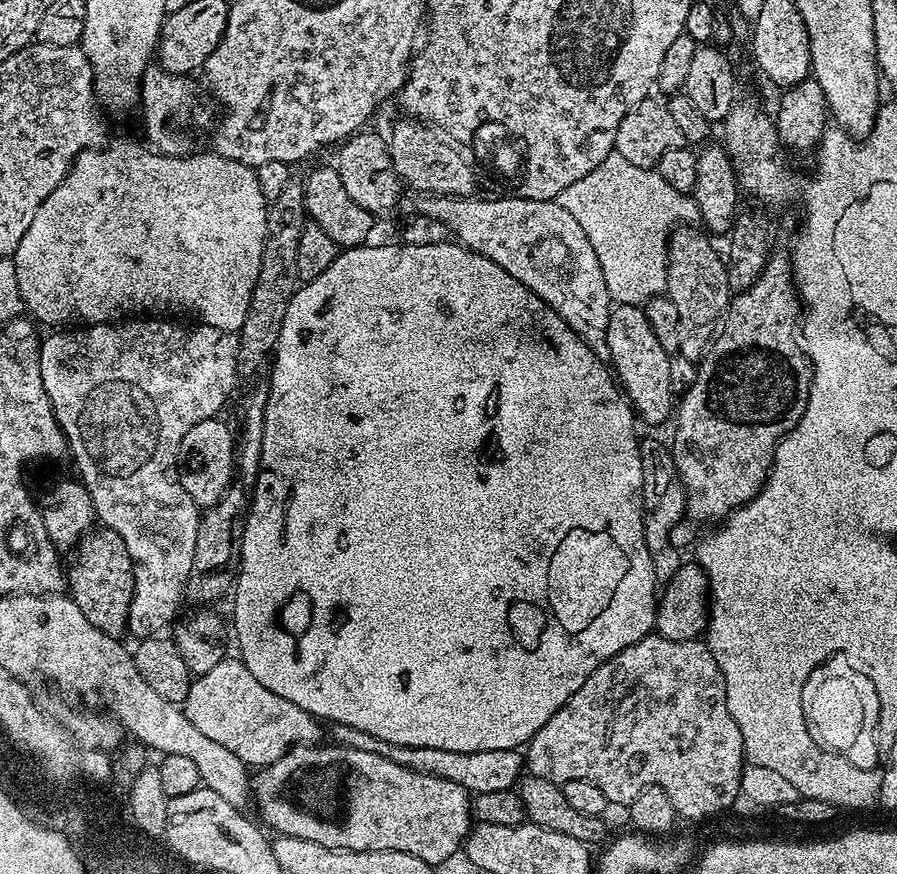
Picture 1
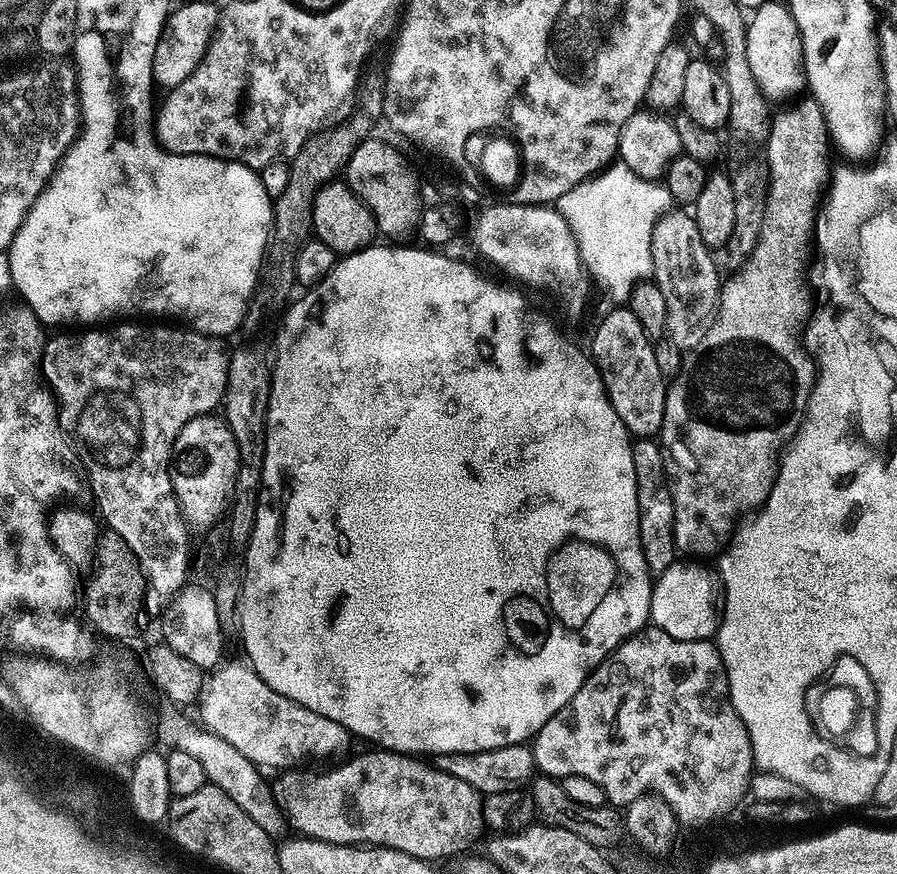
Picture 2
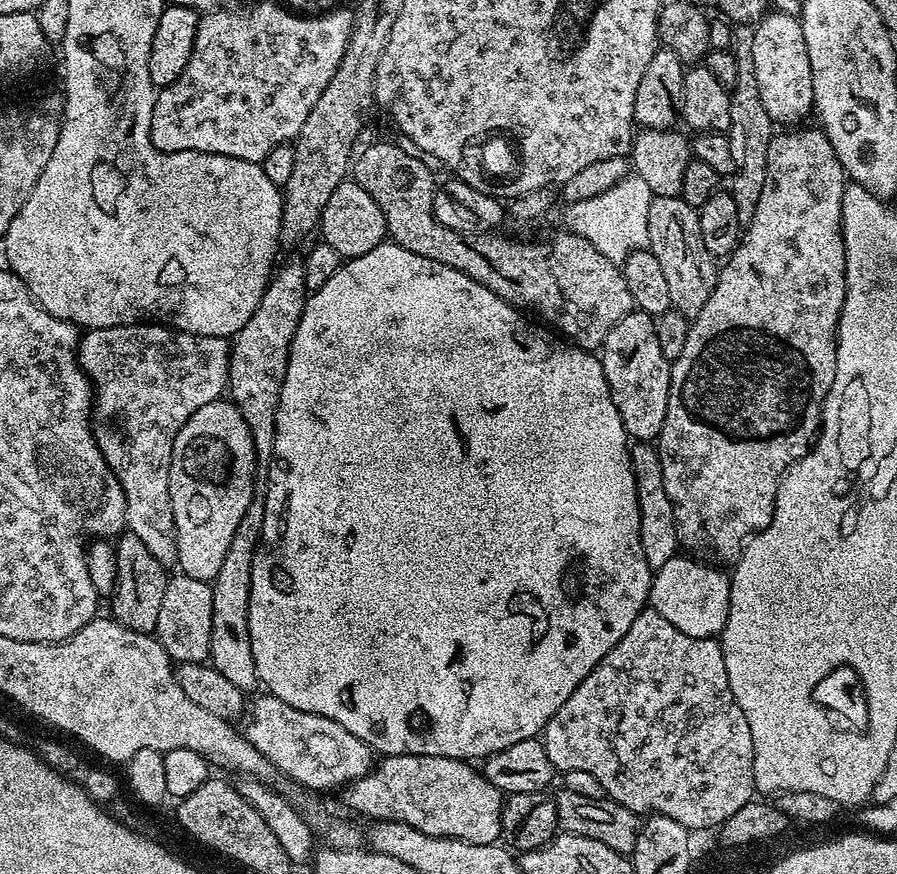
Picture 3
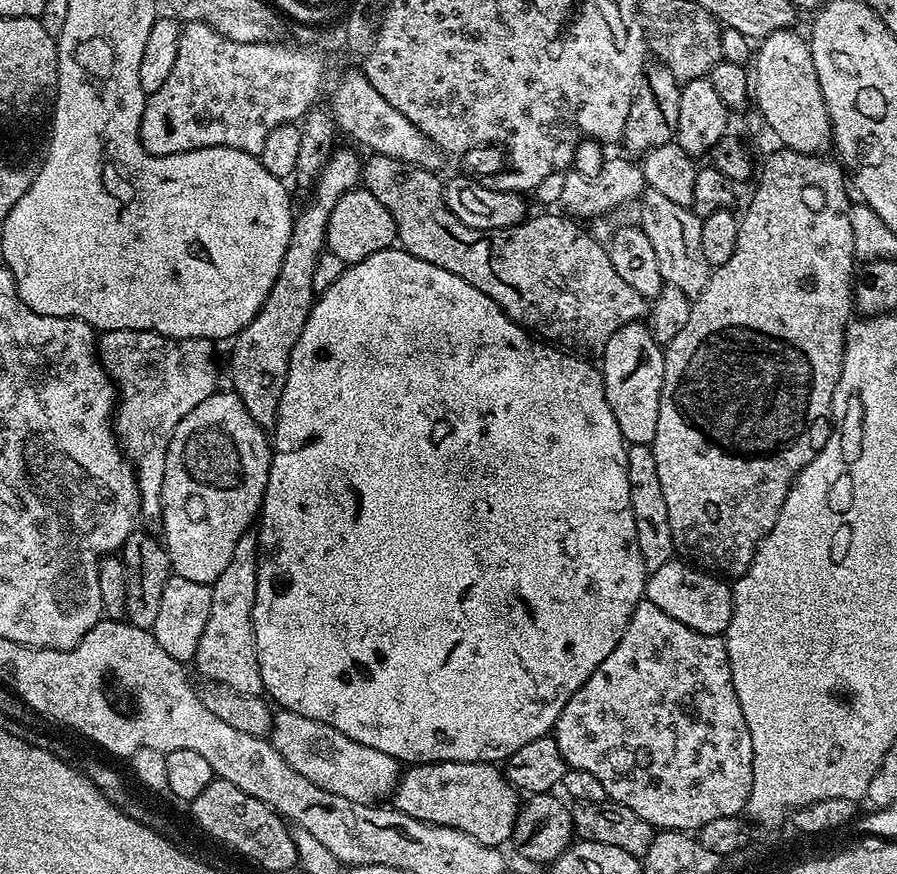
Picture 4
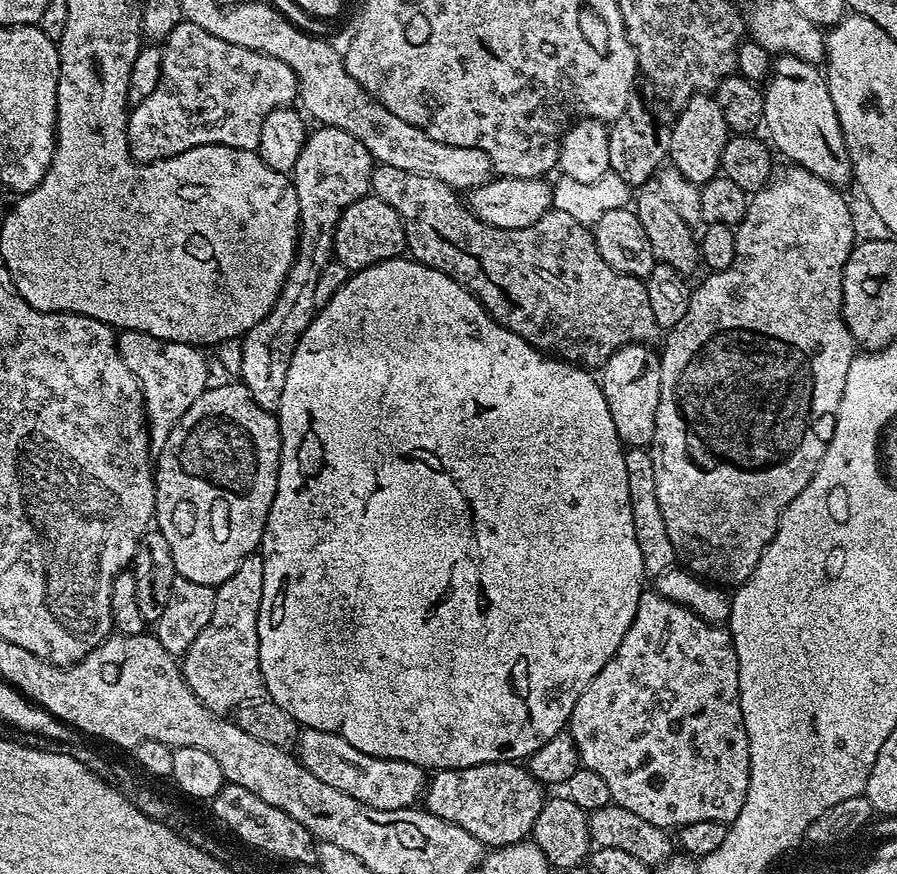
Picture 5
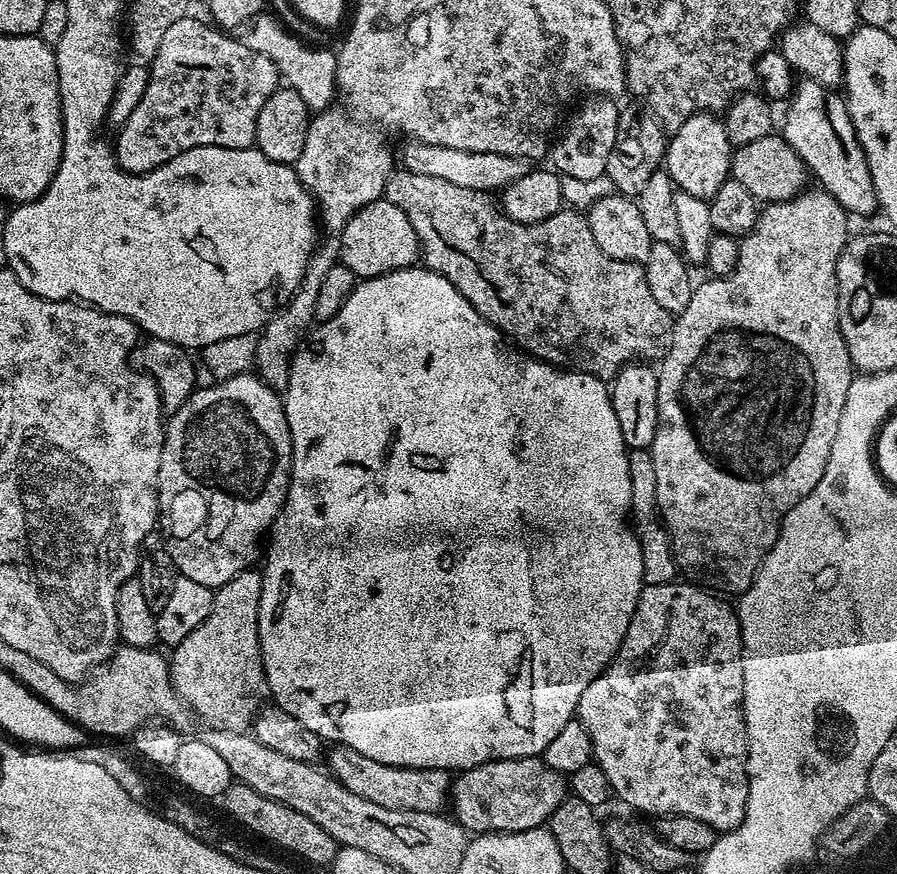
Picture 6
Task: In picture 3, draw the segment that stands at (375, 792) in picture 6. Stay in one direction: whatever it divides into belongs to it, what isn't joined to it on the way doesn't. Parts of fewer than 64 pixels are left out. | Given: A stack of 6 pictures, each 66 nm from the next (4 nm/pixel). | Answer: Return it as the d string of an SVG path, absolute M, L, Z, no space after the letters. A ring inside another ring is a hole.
M263 694L251 701L247 713L248 741L276 767L281 777L289 776L296 784L304 788L337 788L354 783L374 767L372 748L362 738L354 738L346 726L322 718L322 714L306 714L306 710L294 710L282 702L282 698ZM252 712L252 713L251 713ZM373 759L373 760L372 760Z

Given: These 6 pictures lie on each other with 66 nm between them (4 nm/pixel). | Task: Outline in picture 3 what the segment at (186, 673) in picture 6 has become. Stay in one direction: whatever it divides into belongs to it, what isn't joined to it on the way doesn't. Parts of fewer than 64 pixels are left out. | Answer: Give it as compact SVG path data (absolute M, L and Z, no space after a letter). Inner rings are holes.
M254 498L250 506L246 506L246 514L242 514L242 522L238 522L238 530L234 530L234 538L230 542L230 550L226 550L226 559L222 561L222 570L211 580L212 585L212 629L210 630L210 650L208 660L213 668L222 674L222 678L230 678L234 686L241 690L257 687L256 667L254 666L254 650L250 646L250 626L248 611L250 610L250 574L252 573L252 554L260 544L262 522L264 521L264 501Z

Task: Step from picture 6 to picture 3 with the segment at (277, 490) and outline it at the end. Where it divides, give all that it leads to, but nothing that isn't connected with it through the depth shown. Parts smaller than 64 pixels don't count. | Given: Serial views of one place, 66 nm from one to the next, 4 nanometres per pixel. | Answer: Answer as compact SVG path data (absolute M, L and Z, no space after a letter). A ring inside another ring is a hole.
M221 398L202 406L202 410L194 410L180 427L172 447L168 493L176 527L176 564L183 575L211 582L218 570L222 570L222 561L226 559L226 550L230 550L234 530L238 530L246 506L250 506L257 495L256 471L256 451L250 430L231 399Z

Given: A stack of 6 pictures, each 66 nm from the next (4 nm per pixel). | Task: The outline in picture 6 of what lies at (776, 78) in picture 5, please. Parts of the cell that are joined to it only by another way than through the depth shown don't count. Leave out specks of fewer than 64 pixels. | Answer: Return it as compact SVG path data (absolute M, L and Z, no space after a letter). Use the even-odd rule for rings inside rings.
M801 79L787 101L788 113L784 116L784 141L798 154L809 173L816 175L816 180L823 191L829 192L843 206L845 212L856 216L868 216L877 211L876 191L870 178L870 166L866 166L866 154L858 142L858 134L850 122L847 99L839 91L823 88L818 82Z

